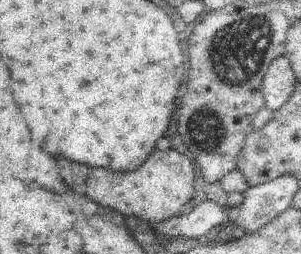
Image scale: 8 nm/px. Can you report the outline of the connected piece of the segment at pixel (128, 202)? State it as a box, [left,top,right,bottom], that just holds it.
[83,148,200,226]

